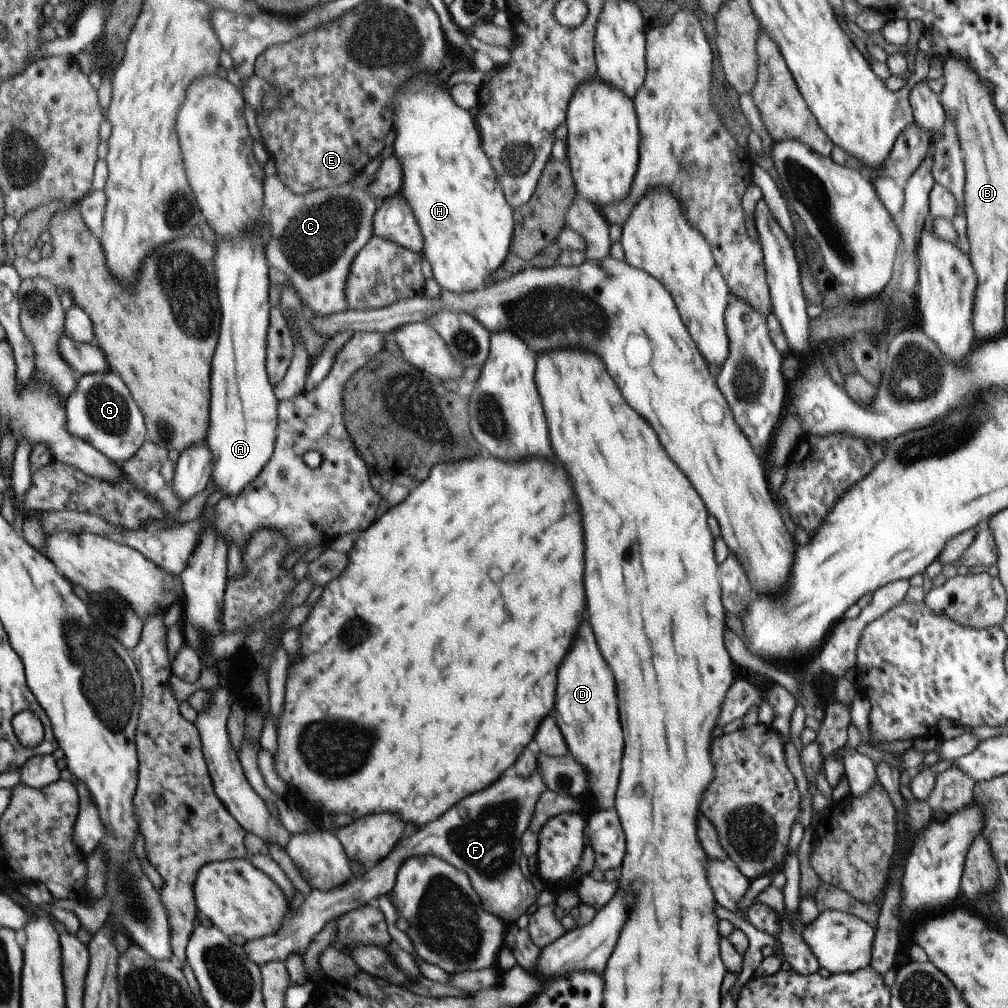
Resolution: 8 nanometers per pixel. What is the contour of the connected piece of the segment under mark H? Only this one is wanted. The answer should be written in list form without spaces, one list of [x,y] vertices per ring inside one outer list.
[[[420,74],[398,86],[394,104],[394,156],[404,176],[399,193],[408,202],[423,237],[423,256],[432,265],[435,282],[448,292],[472,292],[483,288],[504,264],[514,238],[513,208],[506,201],[480,144],[475,120],[452,100],[450,89],[435,74]]]

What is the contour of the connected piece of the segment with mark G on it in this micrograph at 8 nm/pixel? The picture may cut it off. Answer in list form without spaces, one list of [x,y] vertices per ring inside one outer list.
[[[84,374],[66,402],[66,432],[88,442],[106,458],[118,462],[130,460],[147,440],[145,417],[132,400],[126,384],[114,374]]]

